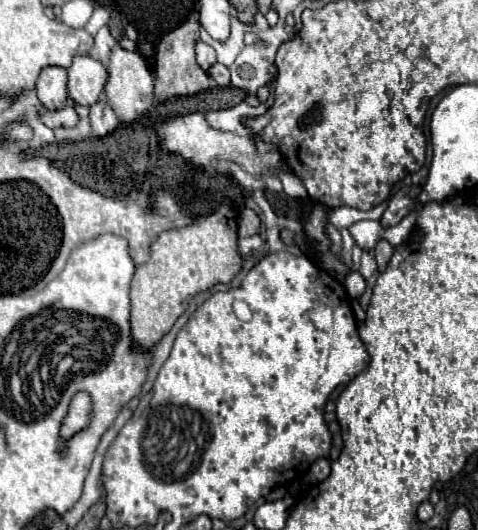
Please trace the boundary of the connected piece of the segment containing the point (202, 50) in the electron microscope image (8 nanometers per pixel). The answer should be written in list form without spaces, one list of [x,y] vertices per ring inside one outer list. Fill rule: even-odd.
[[[203,40],[197,42],[197,62],[203,70],[207,70],[215,62],[215,50],[209,44],[205,44]]]

